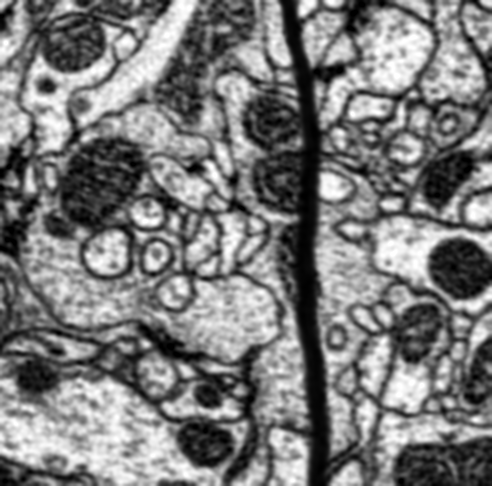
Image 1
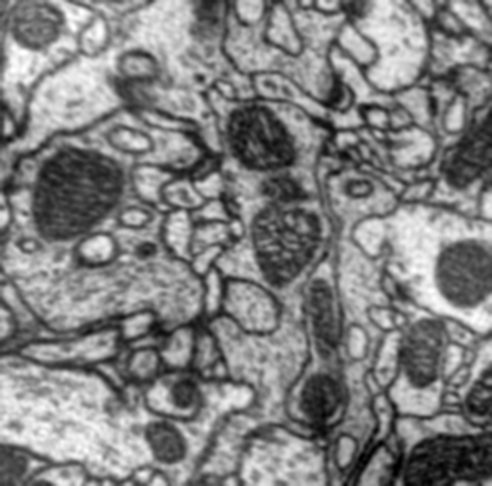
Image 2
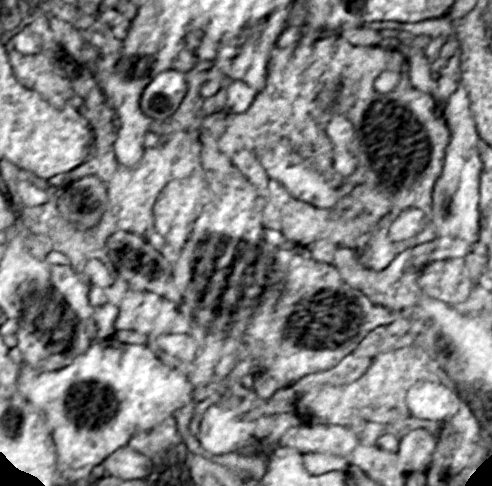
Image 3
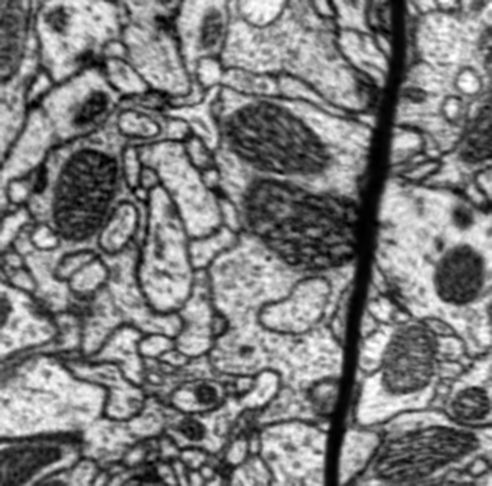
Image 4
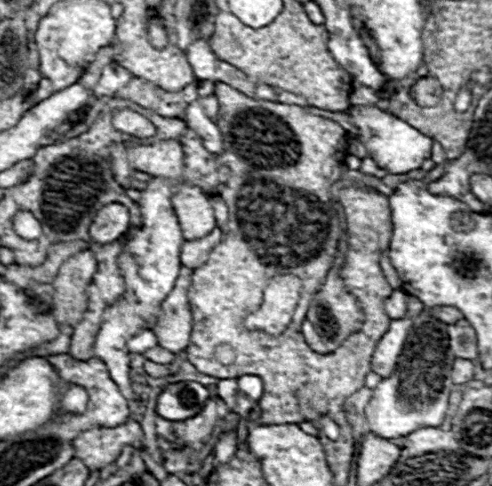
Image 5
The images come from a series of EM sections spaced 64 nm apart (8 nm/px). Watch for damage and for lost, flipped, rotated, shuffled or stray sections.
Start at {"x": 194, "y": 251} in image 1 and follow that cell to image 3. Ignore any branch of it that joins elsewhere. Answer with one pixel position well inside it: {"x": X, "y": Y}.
{"x": 270, "y": 217}

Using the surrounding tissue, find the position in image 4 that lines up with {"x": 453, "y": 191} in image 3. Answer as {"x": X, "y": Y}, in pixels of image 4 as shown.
{"x": 84, "y": 107}

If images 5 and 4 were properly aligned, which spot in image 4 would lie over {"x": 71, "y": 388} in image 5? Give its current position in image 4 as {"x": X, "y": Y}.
{"x": 80, "y": 386}

